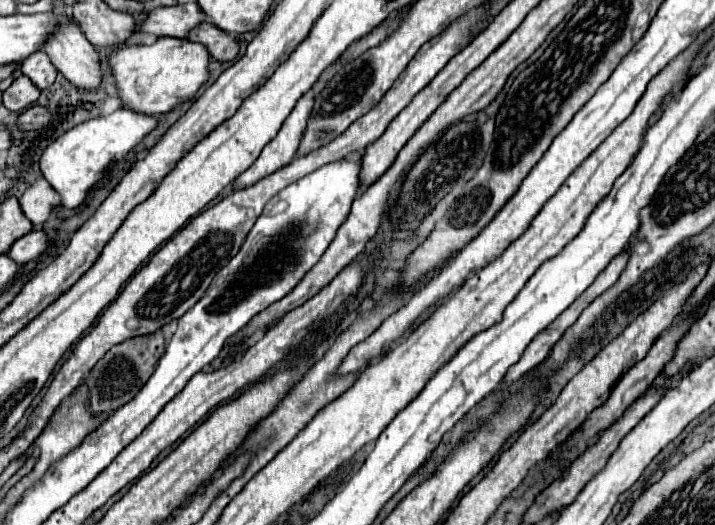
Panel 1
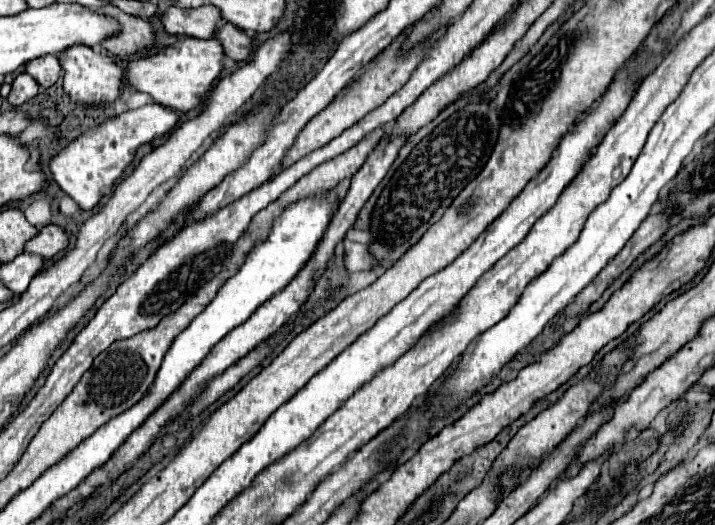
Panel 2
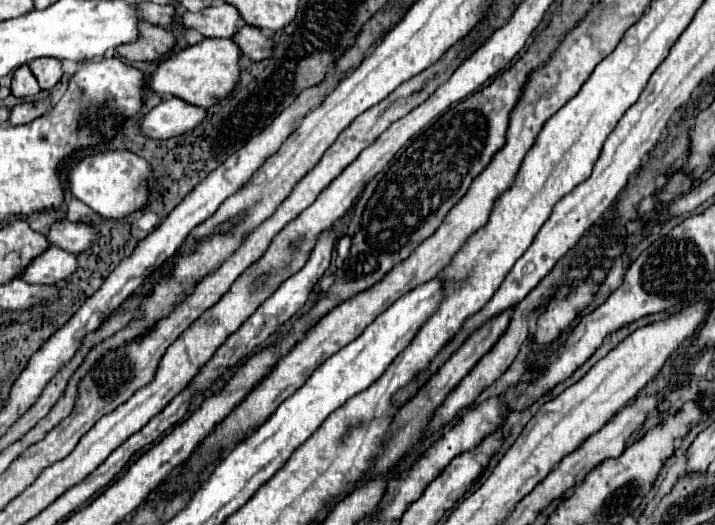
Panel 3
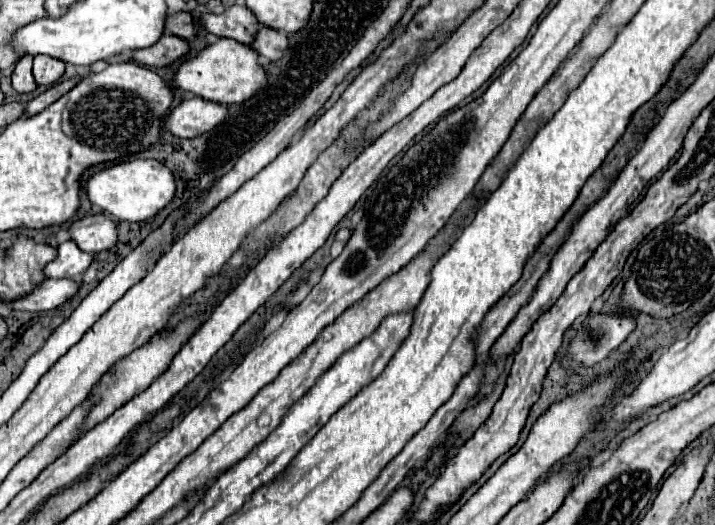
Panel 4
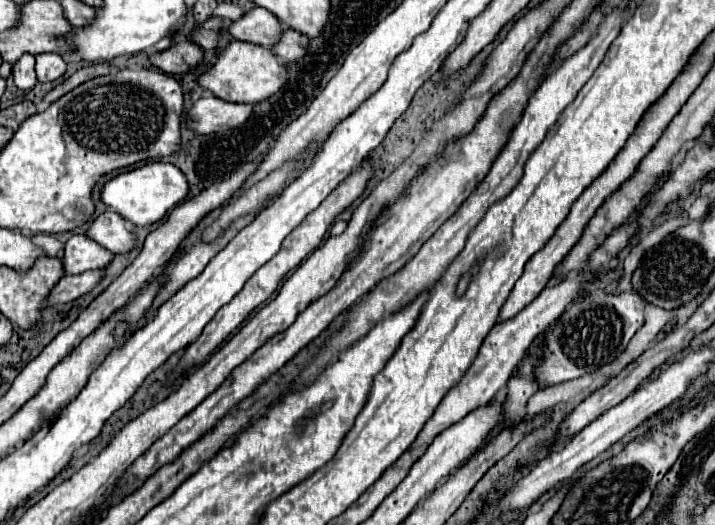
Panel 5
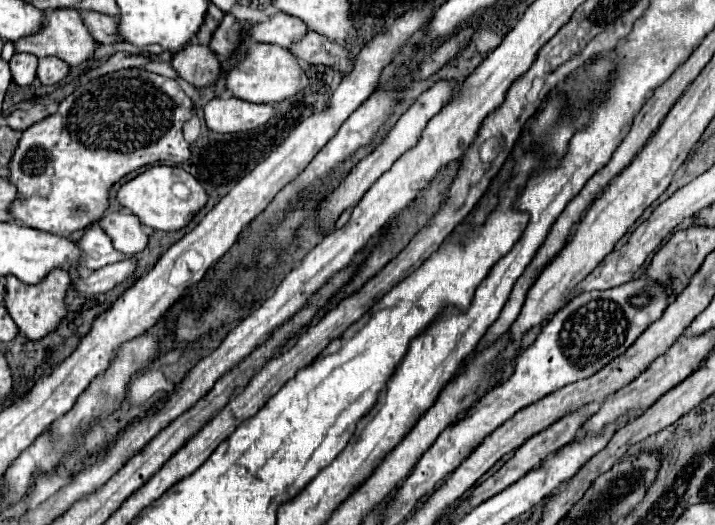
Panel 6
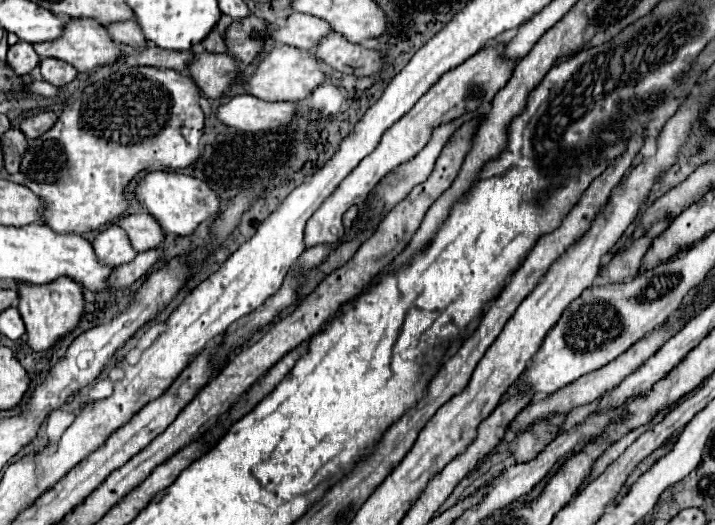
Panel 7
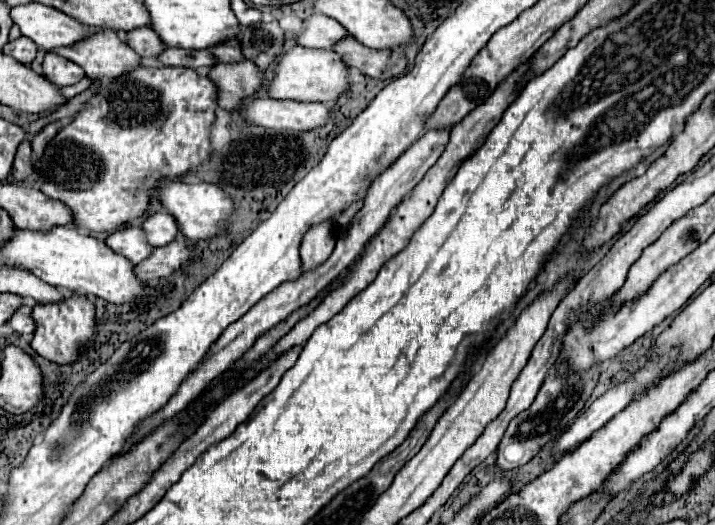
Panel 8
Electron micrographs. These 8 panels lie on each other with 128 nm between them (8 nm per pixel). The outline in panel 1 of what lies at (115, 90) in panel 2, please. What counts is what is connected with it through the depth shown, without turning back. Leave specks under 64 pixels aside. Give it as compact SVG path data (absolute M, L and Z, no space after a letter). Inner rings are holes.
M64 22L48 44L44 44L44 52L76 88L96 90L100 86L104 76L100 56L74 22Z

